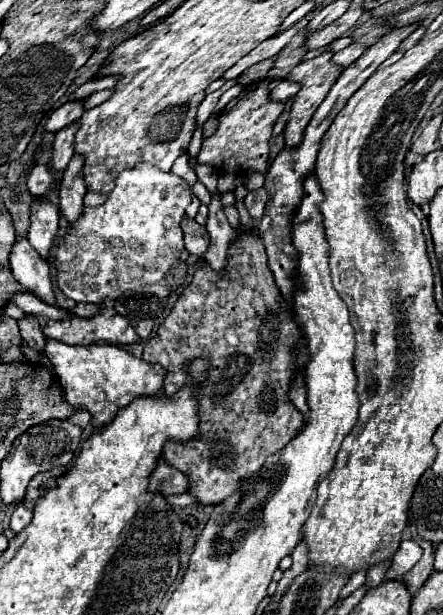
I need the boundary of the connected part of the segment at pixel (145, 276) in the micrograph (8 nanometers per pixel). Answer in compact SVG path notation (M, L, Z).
M148 162L120 172L106 202L96 208L84 208L80 220L58 242L56 268L60 290L76 302L104 304L134 286L166 280L168 270L184 250L180 222L190 202L190 184L172 172L160 172Z

